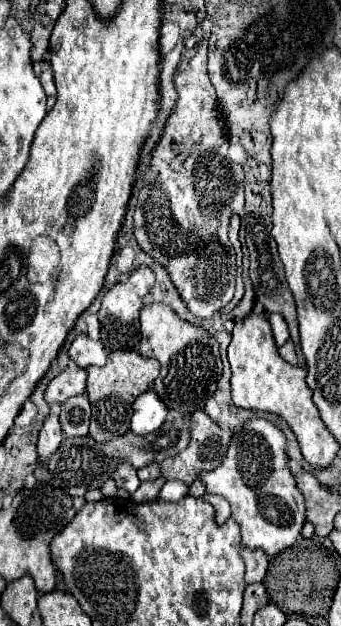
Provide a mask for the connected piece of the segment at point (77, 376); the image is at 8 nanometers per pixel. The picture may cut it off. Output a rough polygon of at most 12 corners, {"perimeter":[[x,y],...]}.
{"perimeter":[[70,363],[48,385],[44,399],[60,405],[86,393],[86,371]]}

